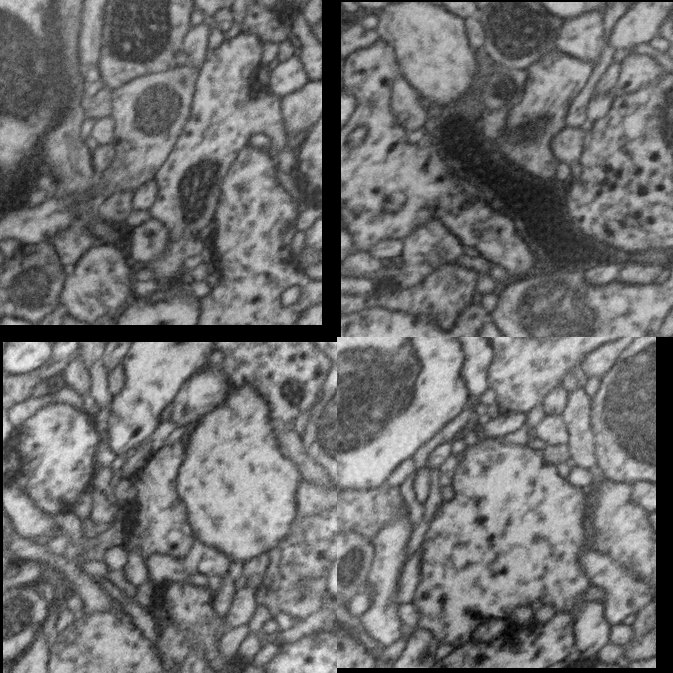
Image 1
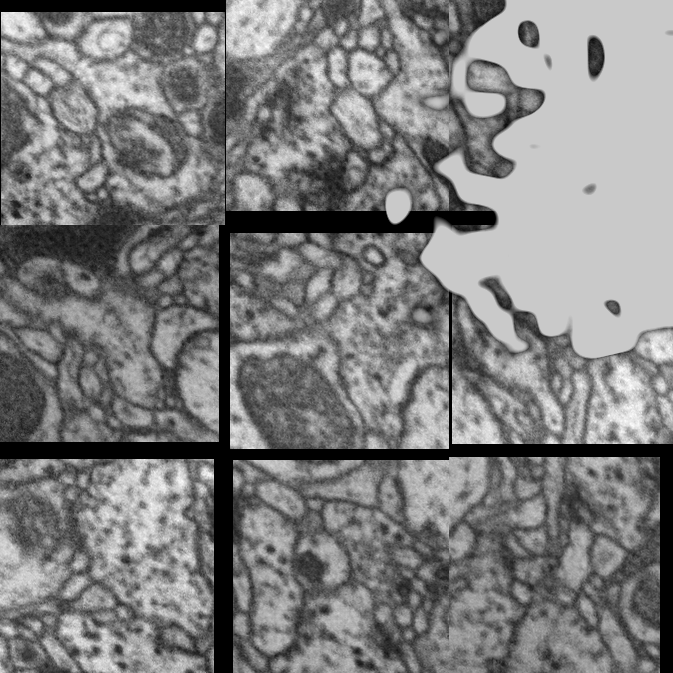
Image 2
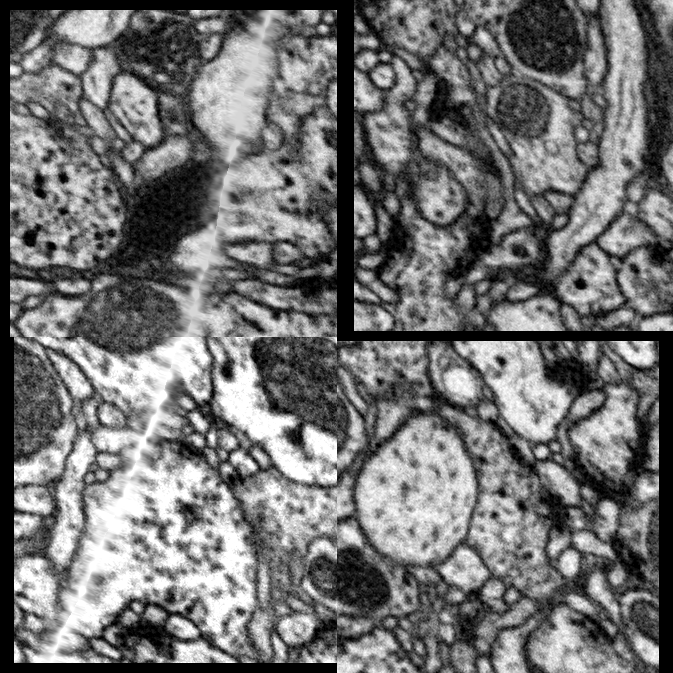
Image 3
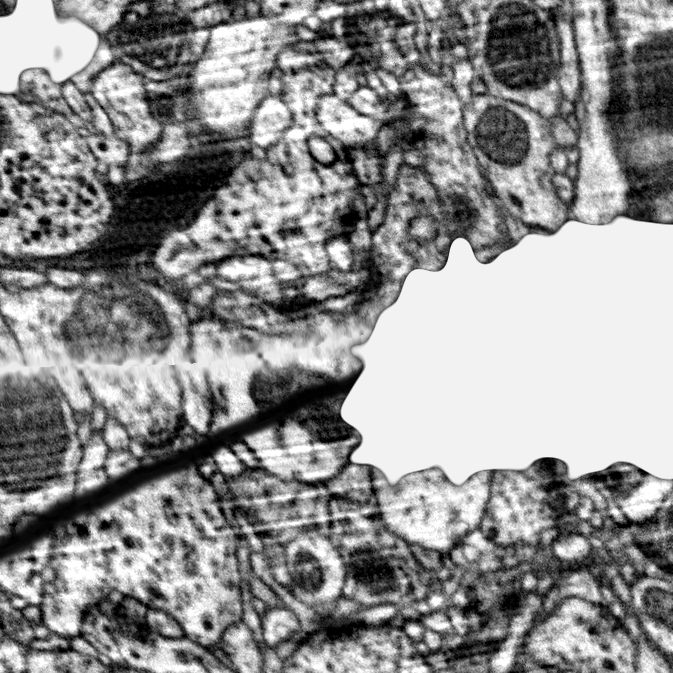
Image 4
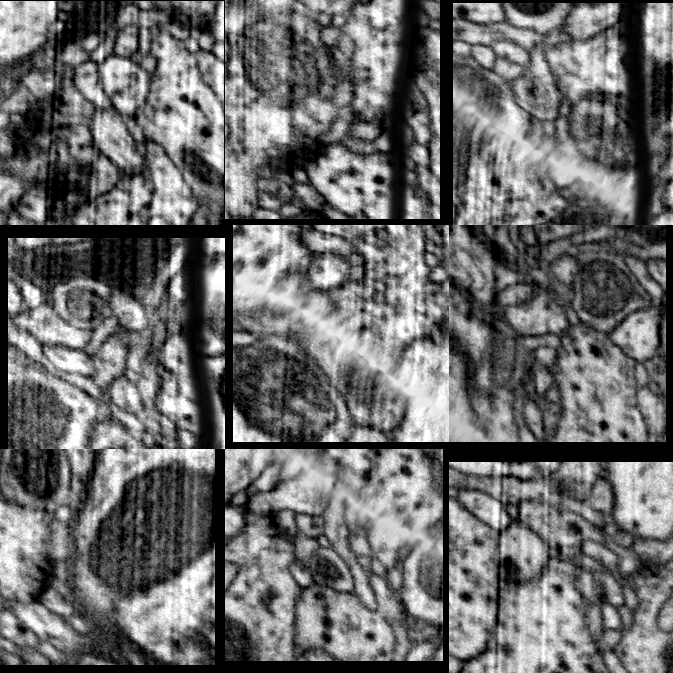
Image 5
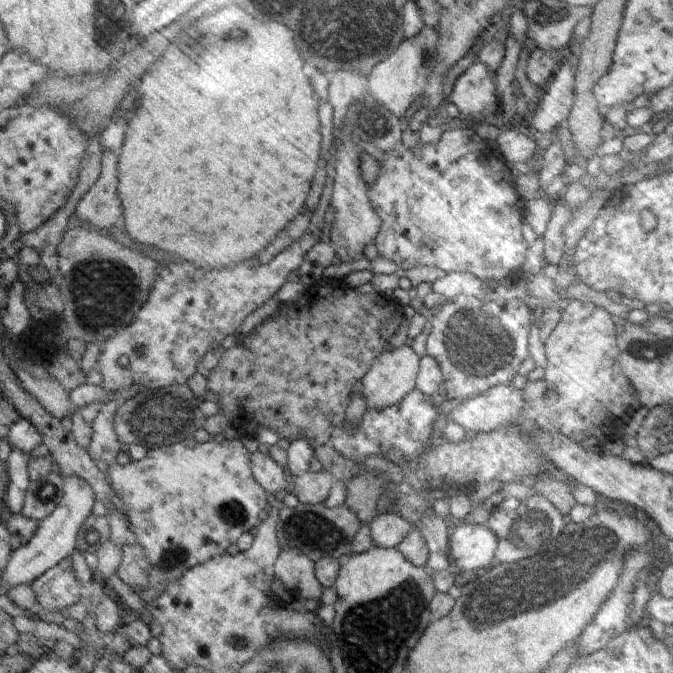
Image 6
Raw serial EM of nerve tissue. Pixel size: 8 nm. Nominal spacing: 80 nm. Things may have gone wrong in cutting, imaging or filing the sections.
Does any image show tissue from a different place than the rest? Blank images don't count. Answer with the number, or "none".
6

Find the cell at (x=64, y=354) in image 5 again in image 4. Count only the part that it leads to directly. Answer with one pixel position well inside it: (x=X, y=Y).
(x=82, y=400)

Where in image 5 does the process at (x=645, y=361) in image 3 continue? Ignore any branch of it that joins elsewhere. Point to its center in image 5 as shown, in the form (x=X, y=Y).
(x=638, y=337)

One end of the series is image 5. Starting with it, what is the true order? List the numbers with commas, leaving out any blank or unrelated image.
5, 2, 1, 4, 3

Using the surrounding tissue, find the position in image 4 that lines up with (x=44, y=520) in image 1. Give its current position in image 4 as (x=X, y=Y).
(x=631, y=503)

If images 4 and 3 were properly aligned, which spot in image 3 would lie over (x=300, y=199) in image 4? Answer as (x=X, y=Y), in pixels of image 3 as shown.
(x=310, y=184)

